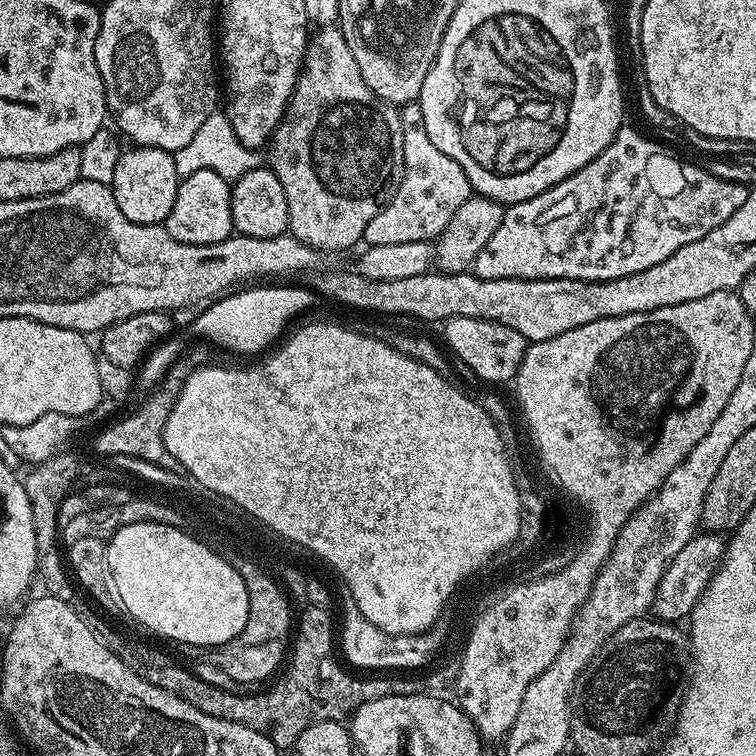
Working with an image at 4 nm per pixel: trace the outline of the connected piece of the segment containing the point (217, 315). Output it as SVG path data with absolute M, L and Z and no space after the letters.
M258 284L242 288L219 297L207 305L192 324L196 338L220 345L228 350L242 354L252 354L264 349L276 339L290 318L312 307L317 293L311 287L304 286L266 286Z

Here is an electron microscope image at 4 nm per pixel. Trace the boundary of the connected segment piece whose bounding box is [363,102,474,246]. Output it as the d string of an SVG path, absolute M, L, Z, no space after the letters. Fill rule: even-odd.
M419 103L403 105L400 108L400 121L402 122L404 177L398 190L393 194L392 200L382 211L374 214L374 218L370 218L370 222L366 222L363 239L365 245L387 246L387 244L397 242L435 241L444 233L446 226L450 226L450 218L454 218L458 206L462 206L462 202L466 202L474 194L462 166L458 166L458 162L454 162L454 158L442 154L442 150L438 150L438 146L434 146L434 142L430 142L430 134L426 134L422 122L422 110Z

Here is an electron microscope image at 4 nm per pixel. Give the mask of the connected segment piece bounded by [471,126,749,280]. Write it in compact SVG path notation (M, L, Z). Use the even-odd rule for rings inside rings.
M621 126L618 134L610 142L610 146L606 146L606 150L602 150L602 154L598 154L598 158L586 162L586 166L582 166L582 170L578 170L573 176L568 176L550 190L546 190L526 202L518 202L505 207L502 226L498 226L498 230L494 230L490 242L486 242L486 246L482 246L482 251L479 252L478 258L474 258L471 266L474 275L483 280L486 278L518 278L519 280L613 280L622 278L635 272L650 270L650 266L658 266L658 262L670 258L670 254L674 254L674 250L682 250L682 246L686 246L690 242L698 242L698 238L702 238L706 234L710 234L710 230L722 226L722 222L726 222L726 218L730 218L730 214L734 214L734 210L739 210L742 202L746 202L749 185L723 180L710 174L700 164L698 166L691 164L688 160L679 160L678 157L664 152L662 145L655 144L650 137L643 136L638 129L628 127Z

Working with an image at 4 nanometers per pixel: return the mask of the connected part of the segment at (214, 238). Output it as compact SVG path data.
M198 170L183 177L176 191L174 206L163 222L165 230L178 242L187 244L213 244L233 235L232 184L214 174L214 170Z

